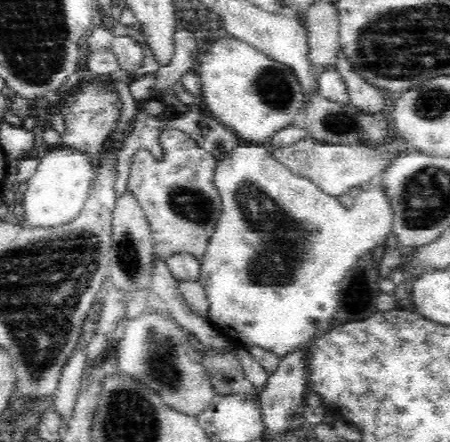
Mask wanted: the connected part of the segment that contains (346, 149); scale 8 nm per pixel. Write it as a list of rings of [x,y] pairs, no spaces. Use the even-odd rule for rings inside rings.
[[[308,136],[290,146],[279,148],[269,147],[271,156],[281,164],[284,164],[293,174],[305,177],[316,184],[325,194],[335,197],[348,194],[351,188],[367,187],[374,183],[385,165],[400,150],[400,143],[396,138],[381,146],[381,148],[369,148],[362,144],[325,144],[322,141]]]

